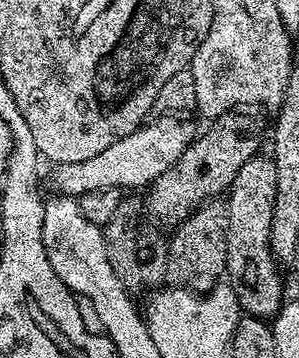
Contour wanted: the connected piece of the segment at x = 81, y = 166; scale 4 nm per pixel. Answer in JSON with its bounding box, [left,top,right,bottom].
[52,113,194,197]

